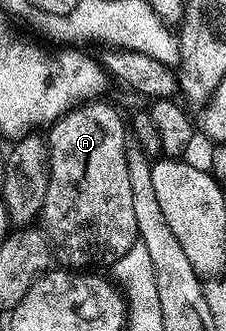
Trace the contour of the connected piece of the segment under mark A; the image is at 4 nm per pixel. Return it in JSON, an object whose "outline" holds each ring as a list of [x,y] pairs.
{"outline":[[[103,102],[72,107],[45,135],[47,188],[41,227],[54,258],[67,269],[110,268],[139,237],[127,164],[129,131],[118,109]]]}

